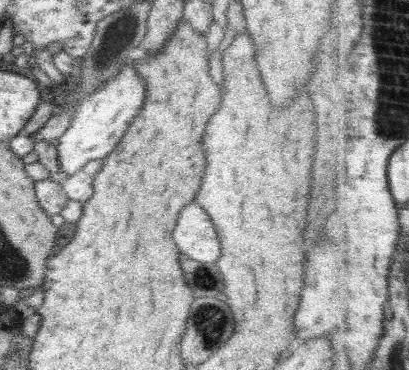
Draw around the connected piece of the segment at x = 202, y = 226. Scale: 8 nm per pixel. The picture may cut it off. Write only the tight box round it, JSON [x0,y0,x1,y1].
[174,204,221,264]

